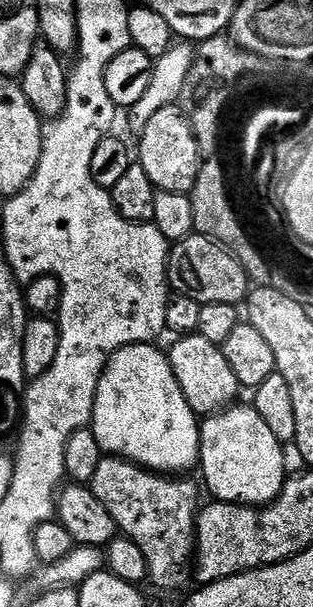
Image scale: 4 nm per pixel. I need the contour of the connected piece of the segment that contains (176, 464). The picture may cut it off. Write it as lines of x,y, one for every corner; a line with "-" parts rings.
155,343
119,349
107,361
95,396
95,410
89,426
104,454
143,466
160,475
187,475
199,464
200,418
185,403
185,395
173,375
170,356

